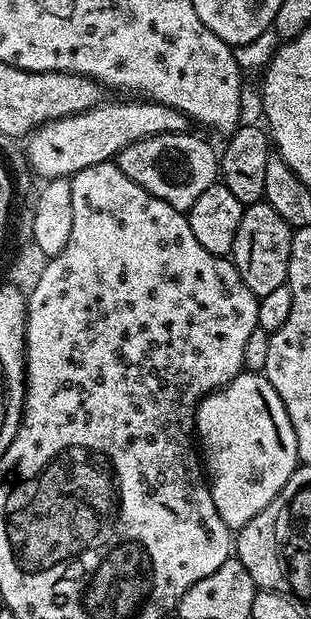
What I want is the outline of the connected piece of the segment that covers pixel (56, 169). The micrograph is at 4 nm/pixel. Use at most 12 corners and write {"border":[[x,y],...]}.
{"border":[[149,98],[42,124],[26,156],[43,181],[113,161],[192,121]]}

